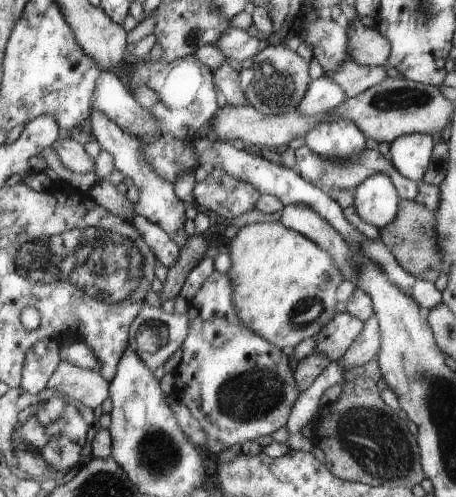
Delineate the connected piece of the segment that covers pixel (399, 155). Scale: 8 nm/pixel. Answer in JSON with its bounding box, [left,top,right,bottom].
[388,134,435,183]

